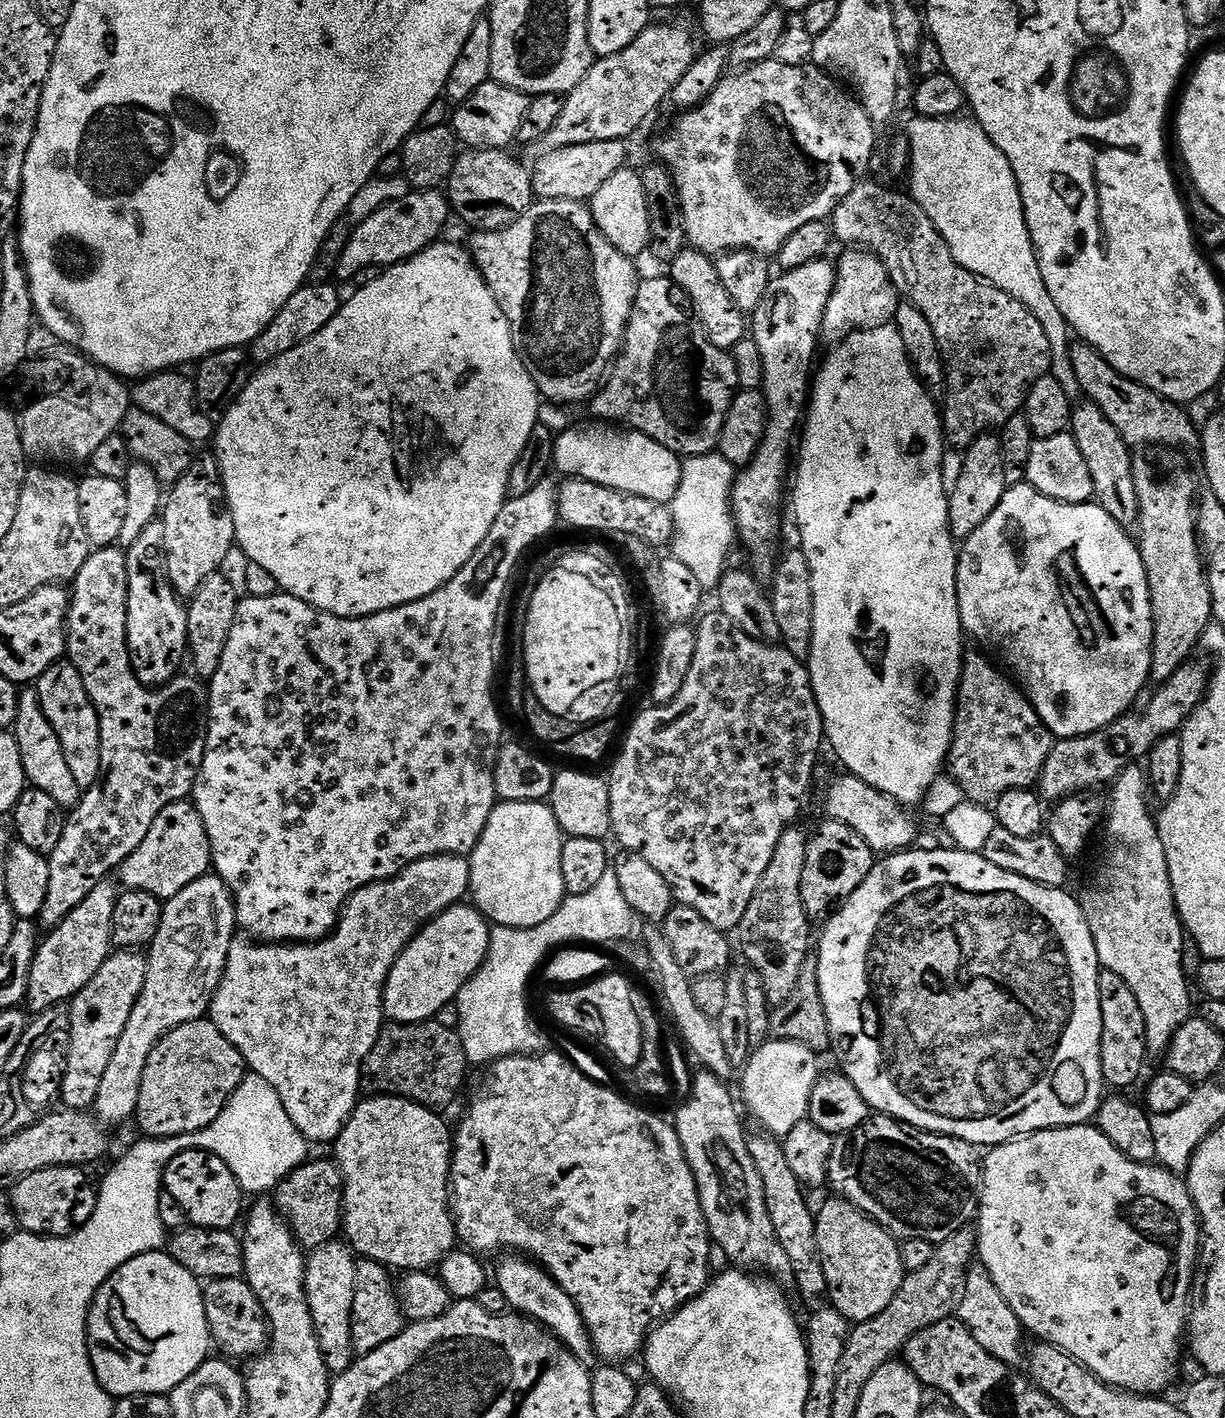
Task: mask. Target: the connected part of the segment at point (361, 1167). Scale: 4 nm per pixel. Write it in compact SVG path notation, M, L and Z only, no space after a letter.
M368 1096L361 1099L352 1111L351 1118L346 1122L342 1134L334 1142L334 1159L344 1176L344 1219L342 1232L346 1237L353 1253L357 1257L376 1260L378 1263L395 1270L400 1268L404 1272L423 1272L432 1270L439 1265L440 1261L457 1247L458 1237L456 1234L456 1221L450 1207L450 1177L452 1174L452 1153L454 1151L454 1136L444 1125L444 1120L439 1111L425 1108L422 1104L416 1104L401 1096Z

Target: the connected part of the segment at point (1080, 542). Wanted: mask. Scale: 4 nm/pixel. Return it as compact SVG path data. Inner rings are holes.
M1021 482L1021 484L1013 483L1009 487L998 503L997 509L982 522L982 526L978 526L978 530L968 535L968 539L963 541L959 549L956 581L958 582L960 621L965 633L971 639L973 636L981 644L981 649L991 653L1015 677L1024 695L1032 701L1038 718L1053 737L1069 740L1075 736L1085 736L1110 726L1110 722L1114 722L1131 709L1128 707L1139 698L1144 683L1149 683L1152 674L1152 647L1154 646L1154 618L1150 602L1150 586L1146 578L1146 566L1142 562L1139 543L1133 537L1132 540L1128 537L1128 531L1125 525L1110 515L1107 507L1099 508L1096 502L1067 504L1042 494L1027 482Z

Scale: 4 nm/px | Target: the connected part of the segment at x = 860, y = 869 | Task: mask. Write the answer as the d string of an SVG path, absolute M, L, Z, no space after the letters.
M825 819L824 824L811 833L806 850L806 870L802 870L802 886L800 897L809 921L824 922L839 909L844 901L862 886L866 874L870 874L874 863L874 853L870 846L850 826L842 826L842 822Z

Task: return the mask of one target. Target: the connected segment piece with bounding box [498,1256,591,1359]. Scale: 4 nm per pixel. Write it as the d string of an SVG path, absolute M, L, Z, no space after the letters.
M516 1256L501 1264L498 1270L498 1286L513 1307L513 1311L533 1319L551 1334L556 1336L568 1351L583 1359L584 1350L591 1349L591 1337L584 1327L584 1320L577 1310L577 1304L548 1272L533 1261Z

